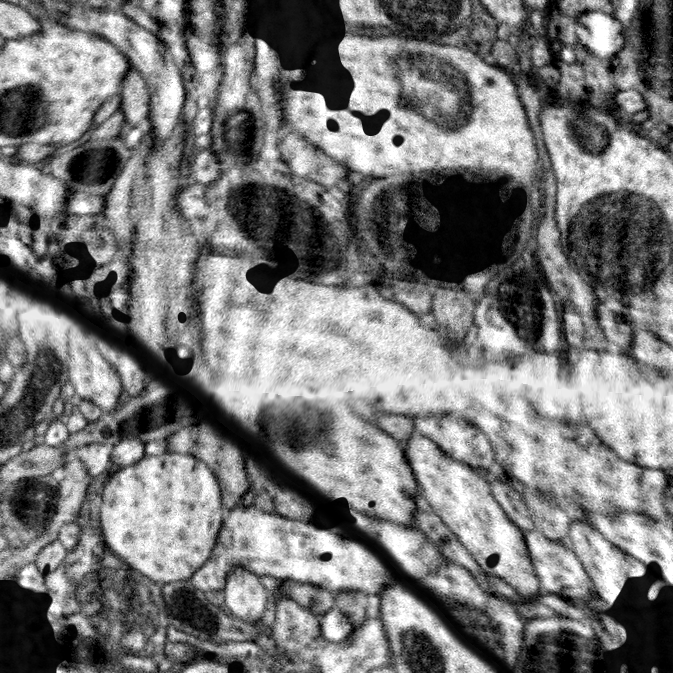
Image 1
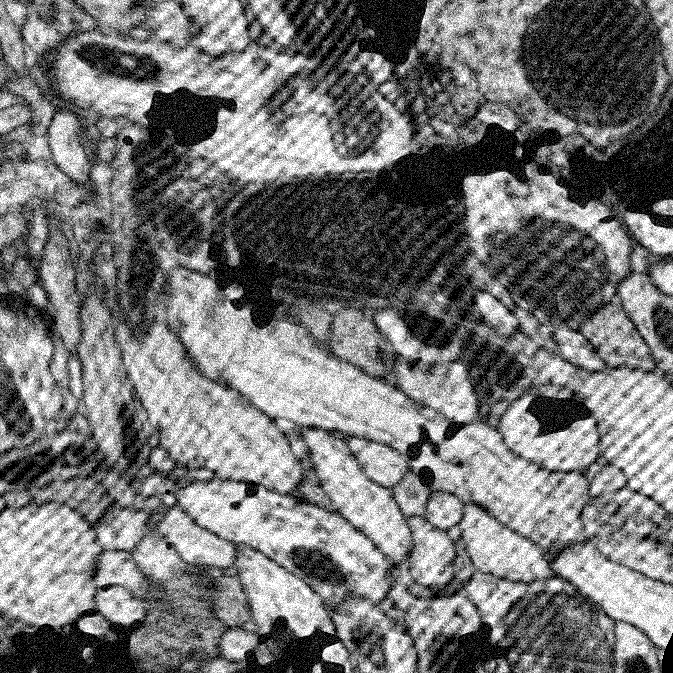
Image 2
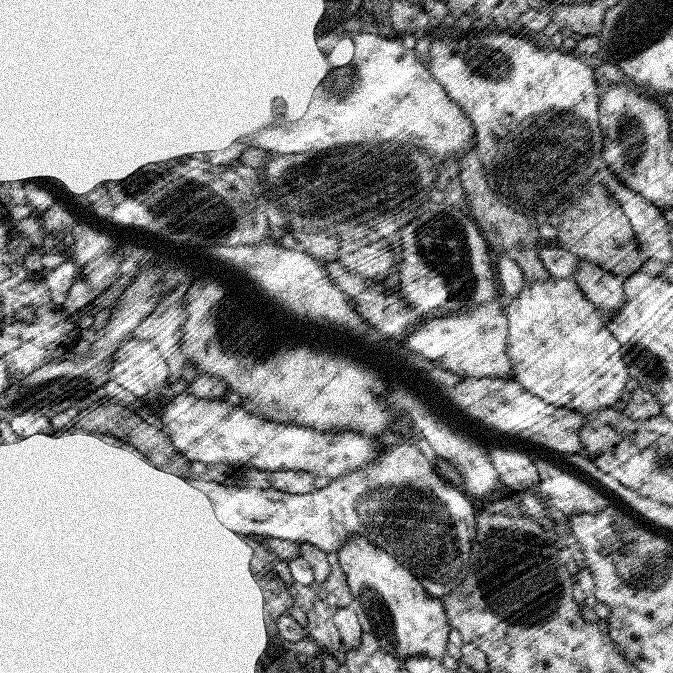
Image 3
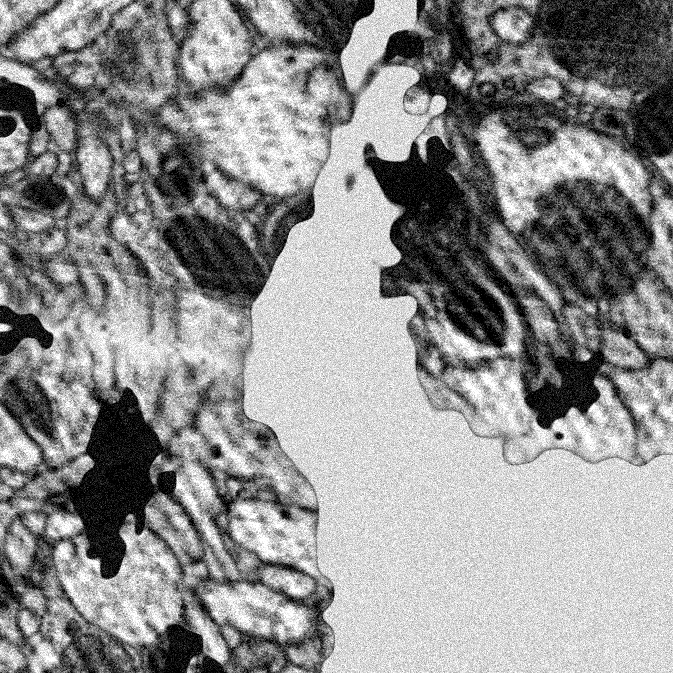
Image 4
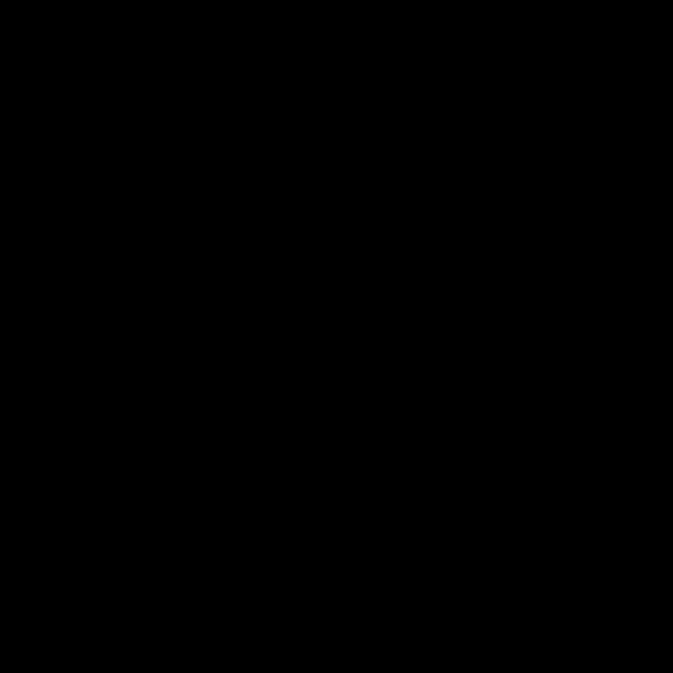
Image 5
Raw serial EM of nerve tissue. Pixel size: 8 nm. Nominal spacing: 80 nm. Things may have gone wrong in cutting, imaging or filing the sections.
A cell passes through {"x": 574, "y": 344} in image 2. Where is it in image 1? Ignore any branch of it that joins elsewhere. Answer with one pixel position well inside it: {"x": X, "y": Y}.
{"x": 648, "y": 347}

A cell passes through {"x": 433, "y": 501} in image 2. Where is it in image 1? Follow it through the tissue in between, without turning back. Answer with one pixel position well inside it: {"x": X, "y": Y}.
{"x": 551, "y": 521}

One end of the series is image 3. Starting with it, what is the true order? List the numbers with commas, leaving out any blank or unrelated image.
3, 1, 4, 2

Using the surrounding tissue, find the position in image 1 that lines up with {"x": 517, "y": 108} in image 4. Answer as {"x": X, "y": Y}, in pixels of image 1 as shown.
{"x": 590, "y": 115}

